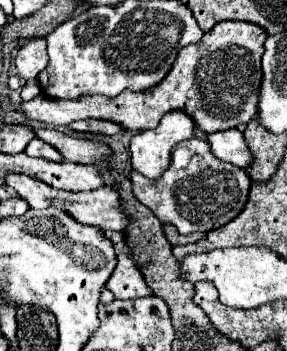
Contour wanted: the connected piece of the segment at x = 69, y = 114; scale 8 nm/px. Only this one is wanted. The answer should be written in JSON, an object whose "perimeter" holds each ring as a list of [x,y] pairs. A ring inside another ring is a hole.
{"perimeter":[[[220,21],[212,31],[204,33],[200,43],[188,45],[178,53],[172,71],[164,83],[154,89],[144,93],[124,91],[114,99],[104,95],[82,95],[80,99],[48,99],[46,95],[38,95],[36,99],[22,101],[20,111],[26,119],[42,121],[50,127],[66,127],[78,119],[104,119],[120,125],[124,131],[136,133],[156,127],[164,113],[180,109],[188,113],[204,133],[232,129],[256,117],[262,79],[260,57],[266,37],[266,31],[254,23]]]}

